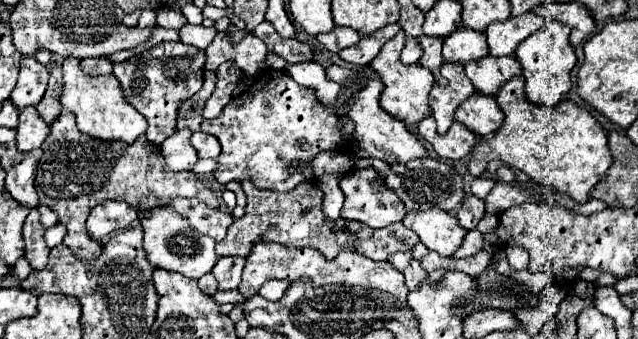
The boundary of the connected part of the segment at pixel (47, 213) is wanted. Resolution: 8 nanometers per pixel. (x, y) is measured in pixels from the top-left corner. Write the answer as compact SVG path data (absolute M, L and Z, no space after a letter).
M38 205L38 211L40 211L40 215L42 215L42 225L48 229L48 227L54 227L56 223L58 223L58 215L50 209L50 207L46 207L46 205Z

